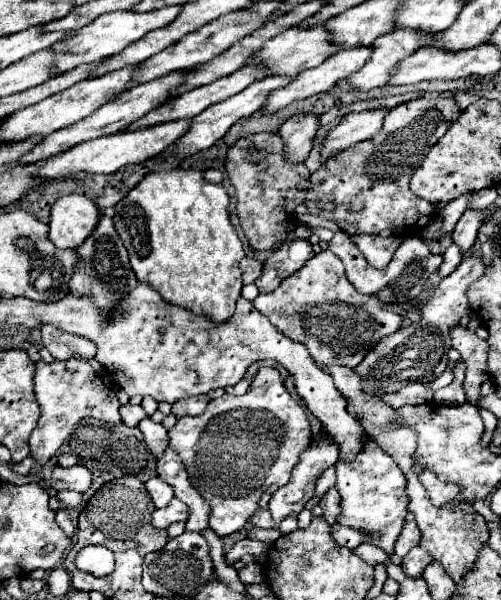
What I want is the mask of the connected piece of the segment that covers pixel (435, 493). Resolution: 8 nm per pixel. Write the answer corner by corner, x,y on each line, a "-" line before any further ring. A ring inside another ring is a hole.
423,469
423,471
419,473
419,481
421,481
423,487
427,489
429,499
433,501
433,505
437,505
437,507
451,503
451,501
459,495
459,487
457,487
457,485
439,481
437,477
433,477
433,473
431,473
429,469

